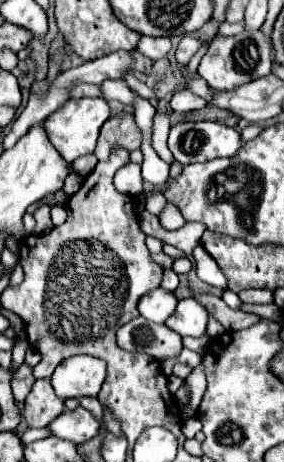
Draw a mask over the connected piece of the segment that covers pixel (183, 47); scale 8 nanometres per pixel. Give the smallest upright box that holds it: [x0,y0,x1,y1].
[176,34,200,64]

